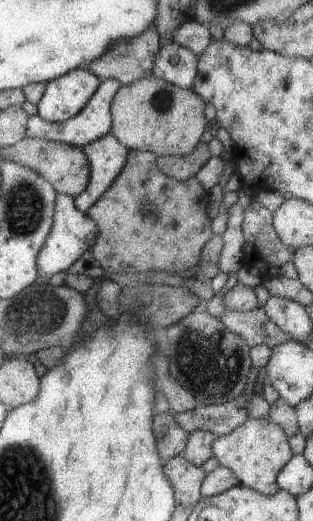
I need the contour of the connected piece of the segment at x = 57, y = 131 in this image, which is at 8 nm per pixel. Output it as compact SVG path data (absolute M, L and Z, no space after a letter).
M105 79L100 82L92 97L74 117L60 123L44 121L38 114L27 116L25 135L39 140L55 141L61 144L83 146L108 133L111 128L110 104L116 90L121 86L117 79Z

